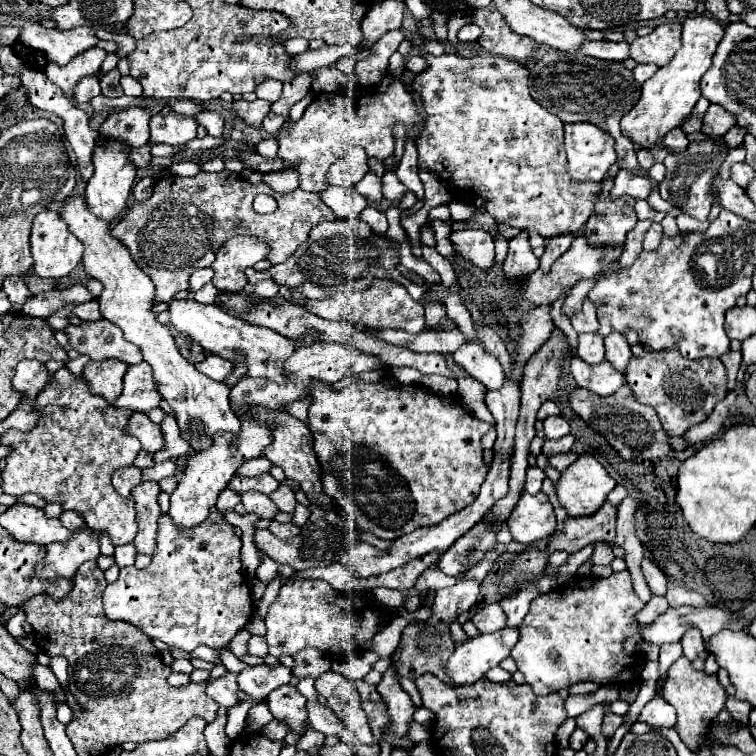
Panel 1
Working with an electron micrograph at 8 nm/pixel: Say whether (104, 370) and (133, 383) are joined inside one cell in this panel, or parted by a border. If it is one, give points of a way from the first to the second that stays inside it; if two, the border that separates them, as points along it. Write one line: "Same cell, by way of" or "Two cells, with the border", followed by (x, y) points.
Two cells, with the border (112, 403), (122, 394), (123, 379), (124, 375), (126, 374), (126, 371), (128, 370), (129, 365)

